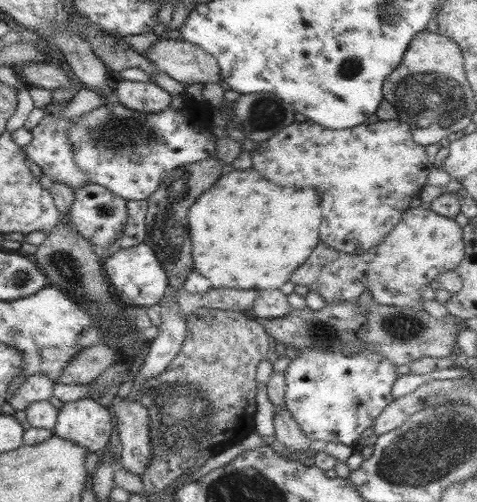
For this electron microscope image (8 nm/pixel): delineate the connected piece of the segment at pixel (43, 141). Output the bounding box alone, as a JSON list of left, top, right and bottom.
[24,101,87,192]

